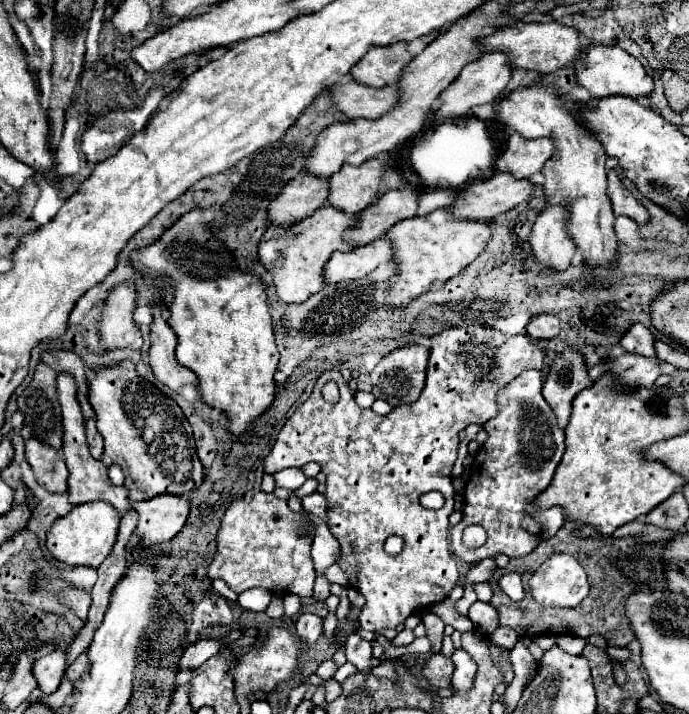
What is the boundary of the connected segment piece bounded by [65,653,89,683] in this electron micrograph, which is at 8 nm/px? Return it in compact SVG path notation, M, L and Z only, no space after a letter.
M81 653L69 667L67 667L67 673L65 677L71 681L71 683L77 683L81 679L81 675L89 669L89 661L87 661L87 653Z

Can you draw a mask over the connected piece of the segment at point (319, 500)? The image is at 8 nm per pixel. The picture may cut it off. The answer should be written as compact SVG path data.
M313 493L313 495L307 495L303 497L303 509L311 515L317 515L321 517L327 525L329 525L329 517L327 517L327 499L323 493Z

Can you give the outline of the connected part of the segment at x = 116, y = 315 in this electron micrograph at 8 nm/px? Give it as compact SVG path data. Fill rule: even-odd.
M131 281L117 285L105 301L101 339L103 349L141 349L143 339L133 321L135 311L135 285Z

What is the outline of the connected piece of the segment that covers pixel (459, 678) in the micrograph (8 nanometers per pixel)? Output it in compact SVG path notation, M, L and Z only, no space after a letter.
M457 649L451 657L451 661L455 663L455 671L453 671L453 687L459 689L459 691L467 691L473 683L473 677L475 677L475 663L473 663L473 657L463 651L463 649Z

